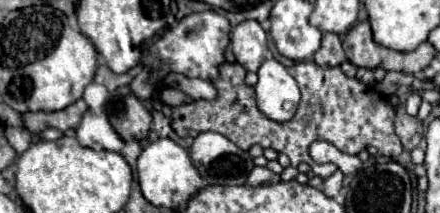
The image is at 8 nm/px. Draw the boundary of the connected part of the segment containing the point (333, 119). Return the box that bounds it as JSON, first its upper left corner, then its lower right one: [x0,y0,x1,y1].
[171,61,401,177]

